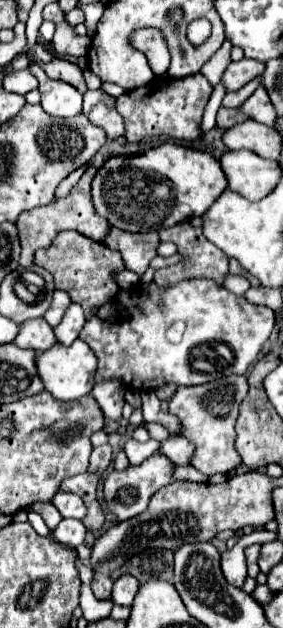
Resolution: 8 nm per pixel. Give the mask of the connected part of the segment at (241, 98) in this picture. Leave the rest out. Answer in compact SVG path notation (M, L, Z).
M255 78L255 80L251 80L249 84L245 84L241 90L229 92L229 94L223 98L223 106L227 106L227 108L239 108L239 106L255 92L257 86L259 86L259 80Z

